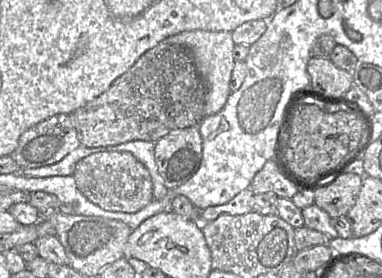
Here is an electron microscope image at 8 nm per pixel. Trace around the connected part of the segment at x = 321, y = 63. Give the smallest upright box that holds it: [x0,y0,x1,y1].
[307,56,352,95]

